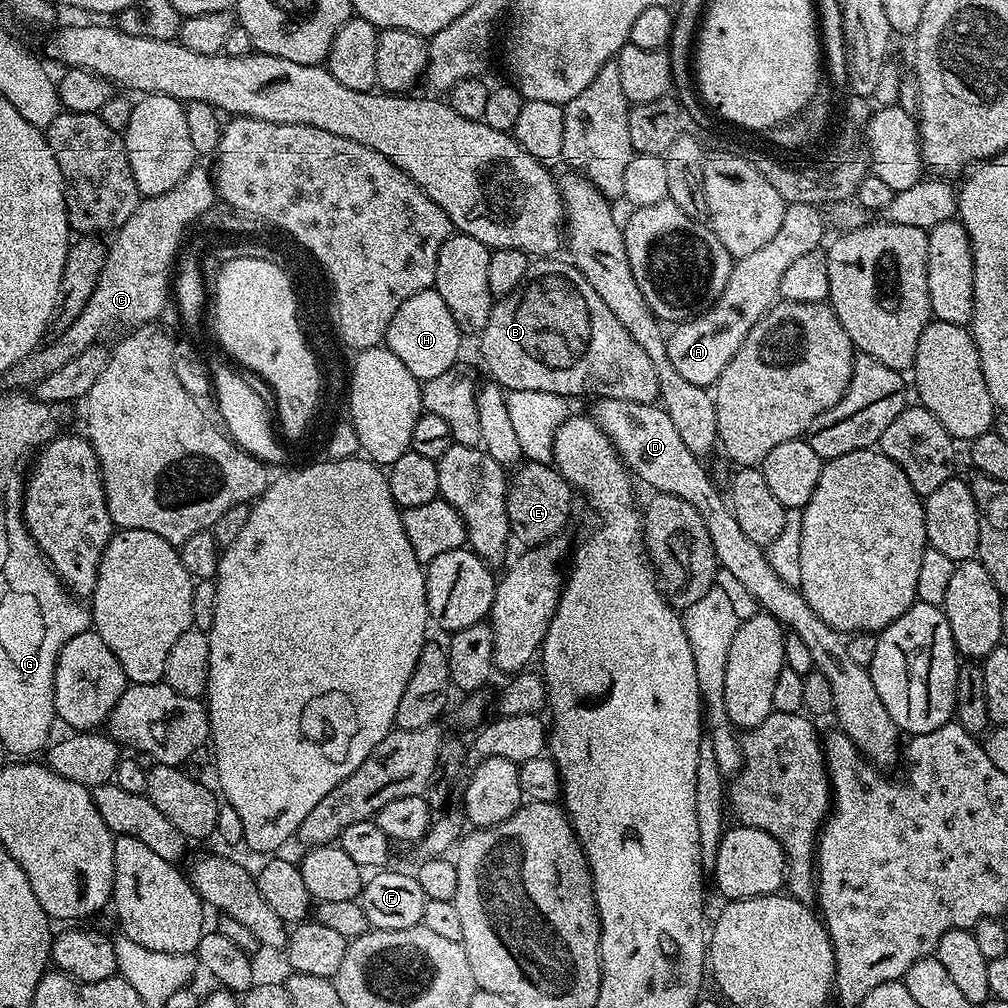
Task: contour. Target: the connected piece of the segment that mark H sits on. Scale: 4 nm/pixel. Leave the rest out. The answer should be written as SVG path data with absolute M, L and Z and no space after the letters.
M429 290L414 294L414 298L406 298L406 302L398 306L398 314L390 318L386 346L406 362L406 370L410 370L416 380L423 382L438 378L438 374L446 374L446 370L461 359L460 339L462 333L454 322L454 314L450 314L446 302L442 302L435 290Z

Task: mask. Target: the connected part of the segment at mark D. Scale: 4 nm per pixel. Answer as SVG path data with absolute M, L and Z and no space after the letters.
M600 398L593 404L596 405L590 409L592 419L606 434L606 438L610 438L610 442L616 447L616 452L620 459L624 461L624 466L629 473L639 483L641 480L642 483L649 484L652 490L657 493L677 495L678 498L682 498L682 500L690 502L690 505L696 507L706 524L706 529L709 531L717 565L723 571L734 574L734 578L738 578L738 582L742 582L746 594L753 596L757 605L763 611L779 620L791 635L802 638L802 643L810 649L813 669L820 672L822 678L826 678L826 682L830 682L830 690L834 693L832 711L834 720L840 723L837 724L839 731L848 735L850 742L854 742L854 746L859 752L873 764L883 766L883 764L892 764L895 760L897 763L902 752L902 740L900 744L902 733L890 718L890 714L886 714L886 706L882 706L882 698L878 698L878 690L874 690L874 682L872 676L868 673L868 669L858 666L858 662L853 662L850 659L850 654L846 654L845 637L826 622L822 622L822 618L818 618L818 614L814 614L814 610L810 610L803 594L799 590L791 588L789 584L784 584L782 578L778 578L778 574L774 574L774 566L770 566L767 551L761 545L750 542L750 538L746 538L746 534L742 534L742 526L738 526L738 518L734 518L732 505L728 503L725 493L721 489L719 492L712 485L707 470L700 465L703 464L701 457L692 454L689 447L682 442L682 437L678 434L677 427L673 425L673 420L667 414L665 408L656 404L622 402L618 398Z

